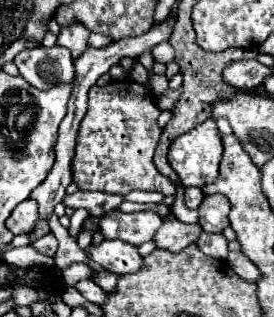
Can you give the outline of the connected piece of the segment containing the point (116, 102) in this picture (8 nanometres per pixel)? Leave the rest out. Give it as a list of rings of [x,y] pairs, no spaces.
[[[112,80],[106,86],[92,86],[88,92],[88,112],[78,130],[76,156],[72,162],[74,182],[80,190],[128,194],[132,190],[156,190],[174,196],[176,186],[156,172],[152,156],[160,138],[156,118],[160,116],[154,96],[144,84],[134,80]]]

